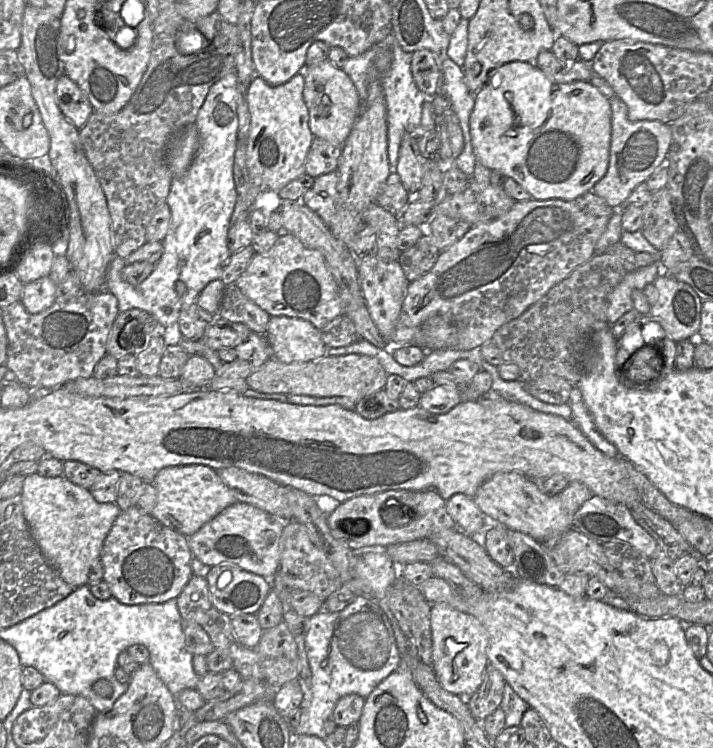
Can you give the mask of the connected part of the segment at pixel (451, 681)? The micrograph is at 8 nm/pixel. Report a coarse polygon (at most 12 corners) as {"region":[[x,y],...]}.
{"region":[[431,604],[432,669],[441,687],[473,695],[489,635],[474,616]]}

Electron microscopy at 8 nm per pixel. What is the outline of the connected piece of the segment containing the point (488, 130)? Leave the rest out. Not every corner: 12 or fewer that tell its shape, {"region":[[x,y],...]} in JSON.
{"region":[[534,63],[475,94],[477,162],[536,200],[609,166],[610,100]]}

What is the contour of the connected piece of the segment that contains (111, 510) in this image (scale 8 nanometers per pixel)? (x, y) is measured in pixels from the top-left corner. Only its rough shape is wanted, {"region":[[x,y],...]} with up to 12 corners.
{"region":[[64,475],[24,478],[25,520],[69,585],[86,585],[121,509]]}

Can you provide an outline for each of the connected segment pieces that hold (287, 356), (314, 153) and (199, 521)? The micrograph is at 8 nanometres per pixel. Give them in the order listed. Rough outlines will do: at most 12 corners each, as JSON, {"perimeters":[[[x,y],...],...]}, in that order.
{"perimeters":[[[272,316],[265,333],[282,363],[326,355],[311,322]],[[314,137],[305,160],[316,178],[336,171],[342,146]],[[207,465],[164,467],[150,515],[186,537],[238,501]]]}

